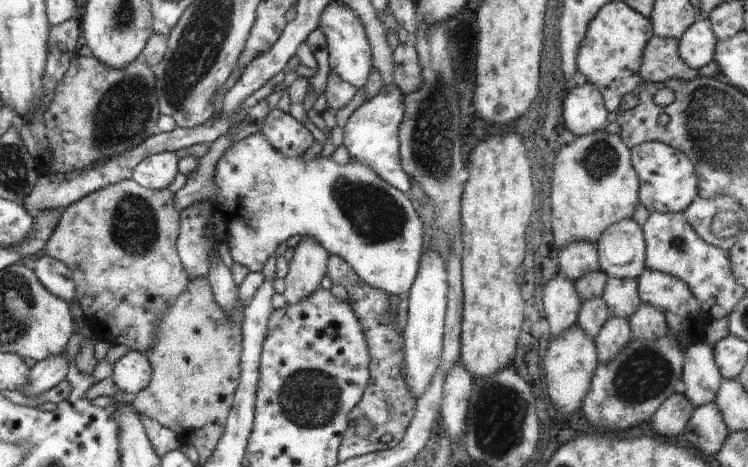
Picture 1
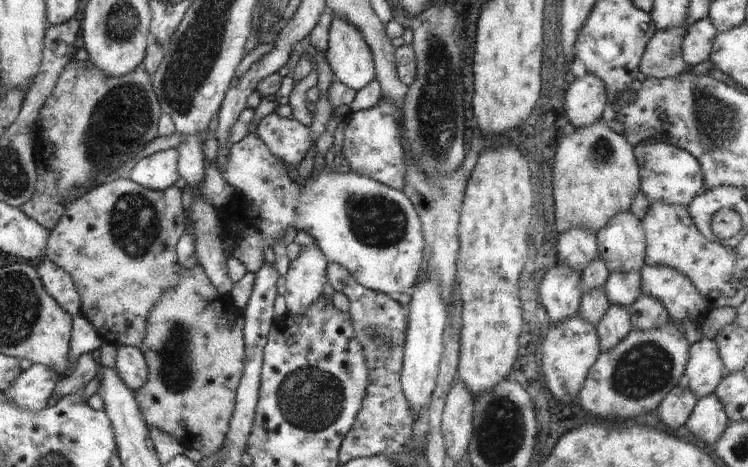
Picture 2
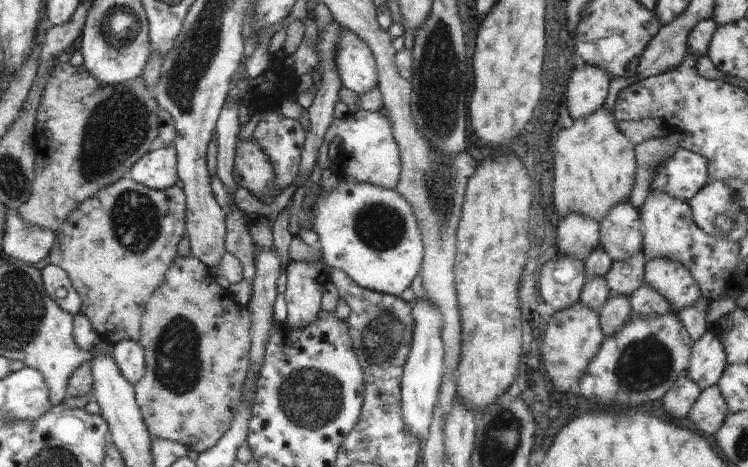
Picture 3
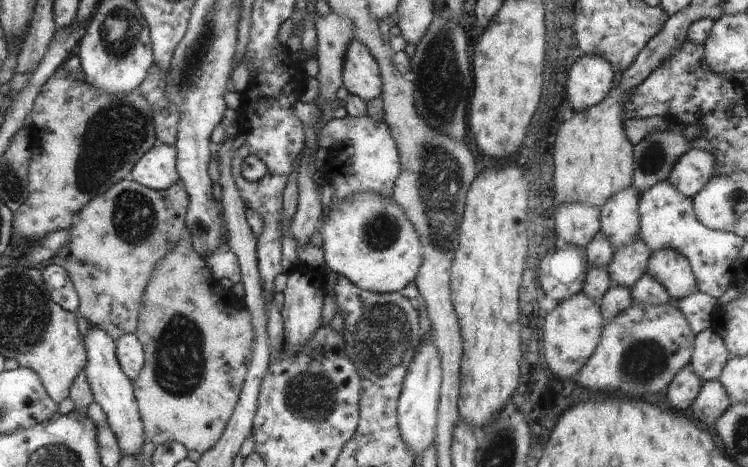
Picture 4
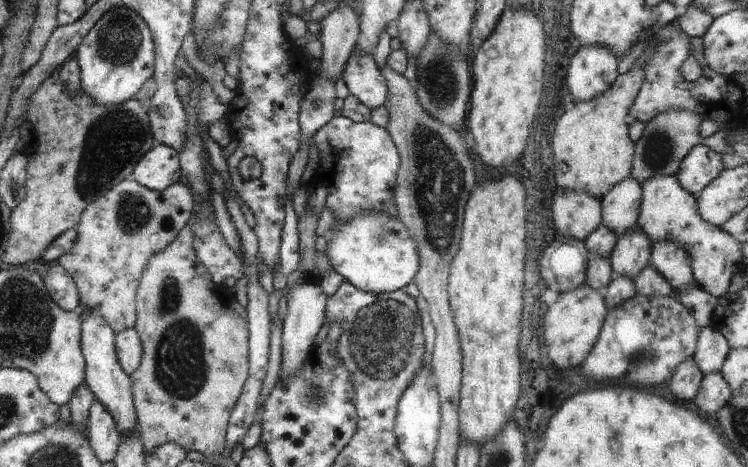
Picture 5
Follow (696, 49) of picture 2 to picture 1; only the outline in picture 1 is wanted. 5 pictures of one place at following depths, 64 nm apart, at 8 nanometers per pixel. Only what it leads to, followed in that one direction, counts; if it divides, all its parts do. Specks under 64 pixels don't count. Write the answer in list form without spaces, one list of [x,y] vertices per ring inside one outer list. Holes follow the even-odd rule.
[[[699,18],[681,36],[678,54],[686,66],[698,71],[712,62],[717,41],[711,22]]]

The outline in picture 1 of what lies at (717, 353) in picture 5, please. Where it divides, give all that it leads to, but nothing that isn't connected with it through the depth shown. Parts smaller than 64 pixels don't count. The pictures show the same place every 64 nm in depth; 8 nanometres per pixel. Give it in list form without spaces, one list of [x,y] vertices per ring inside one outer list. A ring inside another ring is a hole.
[[[705,341],[695,342],[690,348],[684,350],[684,364],[681,380],[686,386],[684,396],[693,404],[694,408],[715,402],[718,389],[723,381],[723,376],[716,366],[714,351]]]

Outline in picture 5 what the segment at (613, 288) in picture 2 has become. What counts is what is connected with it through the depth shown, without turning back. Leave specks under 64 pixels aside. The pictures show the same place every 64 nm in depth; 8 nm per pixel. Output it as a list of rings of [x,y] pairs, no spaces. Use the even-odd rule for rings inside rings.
[[[636,224],[626,231],[614,245],[609,263],[615,276],[634,280],[648,266],[652,252],[652,242]]]

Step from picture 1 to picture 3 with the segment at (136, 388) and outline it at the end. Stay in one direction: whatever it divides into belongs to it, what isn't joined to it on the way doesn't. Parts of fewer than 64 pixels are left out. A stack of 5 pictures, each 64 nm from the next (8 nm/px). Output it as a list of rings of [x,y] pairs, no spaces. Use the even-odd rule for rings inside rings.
[[[120,341],[113,345],[114,362],[126,380],[132,386],[141,381],[145,373],[145,354],[139,343],[134,341]]]

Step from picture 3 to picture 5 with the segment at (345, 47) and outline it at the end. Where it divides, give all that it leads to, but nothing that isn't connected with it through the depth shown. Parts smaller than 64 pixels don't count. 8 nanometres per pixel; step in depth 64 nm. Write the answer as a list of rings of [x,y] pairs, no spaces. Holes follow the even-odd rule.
[[[353,52],[344,67],[344,82],[350,95],[370,110],[382,106],[388,98],[388,86],[372,55]]]

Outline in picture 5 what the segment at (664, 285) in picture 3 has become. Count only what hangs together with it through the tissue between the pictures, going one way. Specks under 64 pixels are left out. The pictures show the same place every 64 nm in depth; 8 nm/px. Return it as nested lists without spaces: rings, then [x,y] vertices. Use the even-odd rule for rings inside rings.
[[[658,241],[652,244],[649,264],[655,268],[678,294],[696,284],[688,253],[672,241]]]

